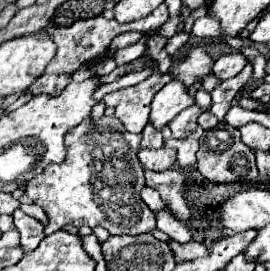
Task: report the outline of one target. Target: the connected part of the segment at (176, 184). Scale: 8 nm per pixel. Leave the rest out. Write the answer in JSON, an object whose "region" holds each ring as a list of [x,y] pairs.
{"region":[[[166,169],[162,173],[156,171],[146,171],[146,185],[152,189],[160,191],[160,197],[166,203],[166,209],[180,221],[192,223],[192,209],[188,207],[188,201],[184,197],[186,193],[186,183],[180,171],[176,169]]]}

